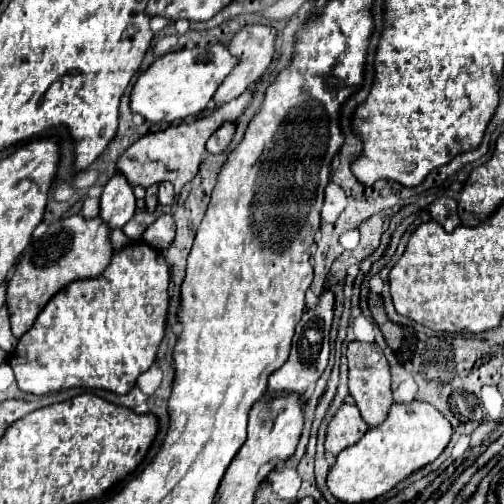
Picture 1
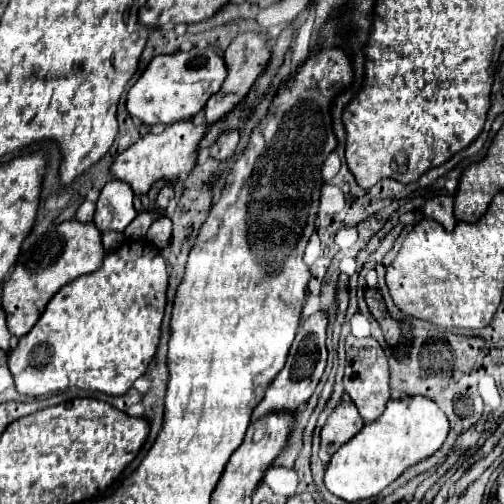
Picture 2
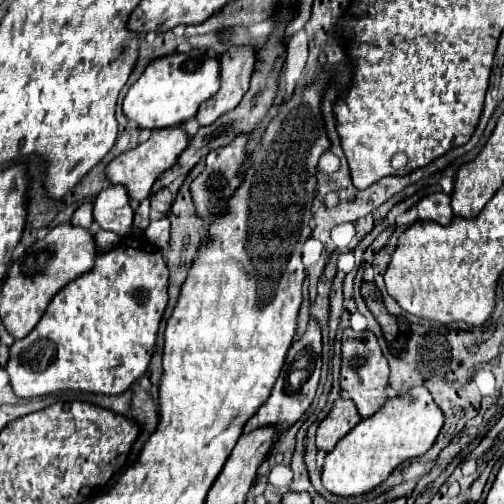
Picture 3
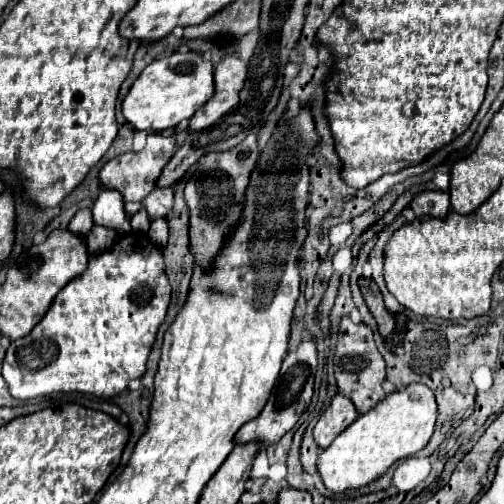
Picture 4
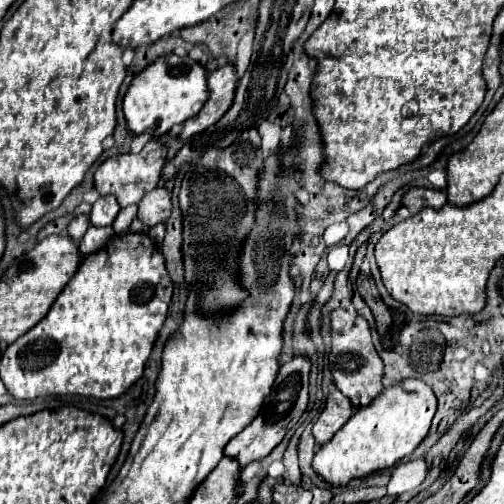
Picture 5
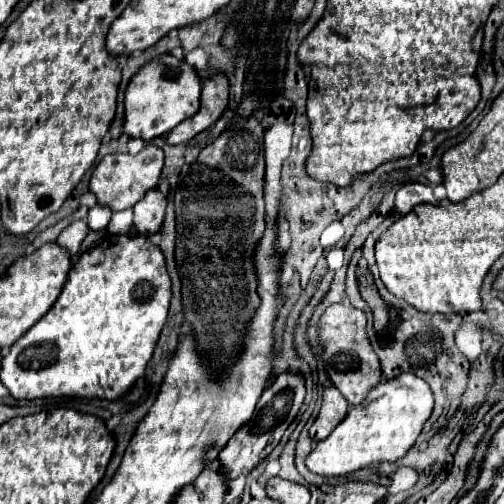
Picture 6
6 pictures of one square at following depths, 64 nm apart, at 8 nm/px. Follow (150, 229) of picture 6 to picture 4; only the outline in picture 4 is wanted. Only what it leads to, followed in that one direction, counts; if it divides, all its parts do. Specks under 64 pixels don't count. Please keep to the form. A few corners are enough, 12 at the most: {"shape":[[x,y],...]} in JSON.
{"shape":[[156,188],[144,198],[150,218],[166,218],[172,188]]}

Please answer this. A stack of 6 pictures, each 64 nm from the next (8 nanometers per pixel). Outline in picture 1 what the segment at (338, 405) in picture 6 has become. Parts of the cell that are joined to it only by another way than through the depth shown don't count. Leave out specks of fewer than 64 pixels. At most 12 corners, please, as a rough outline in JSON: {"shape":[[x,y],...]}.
{"shape":[[342,404],[326,432],[336,458],[368,430],[354,404]]}

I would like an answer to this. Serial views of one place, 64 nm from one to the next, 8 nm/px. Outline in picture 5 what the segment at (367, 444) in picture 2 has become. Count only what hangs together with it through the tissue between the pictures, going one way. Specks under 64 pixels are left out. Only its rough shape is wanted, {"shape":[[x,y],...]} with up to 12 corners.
{"shape":[[422,380],[386,388],[314,454],[334,488],[392,468],[428,436]]}

